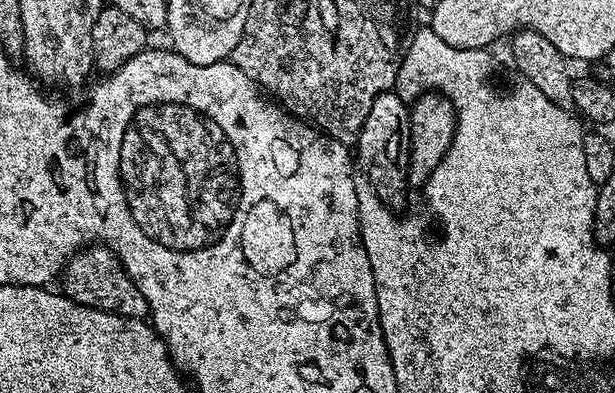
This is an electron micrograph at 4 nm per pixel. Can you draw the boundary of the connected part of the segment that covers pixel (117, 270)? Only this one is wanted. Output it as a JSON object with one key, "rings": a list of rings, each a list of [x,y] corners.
{"rings":[[[97,243],[85,247],[67,262],[59,274],[60,292],[70,297],[75,303],[86,305],[99,311],[114,313],[120,317],[149,317],[147,299],[143,299],[143,291],[135,287],[135,283],[127,275],[119,258],[104,244]]]}

